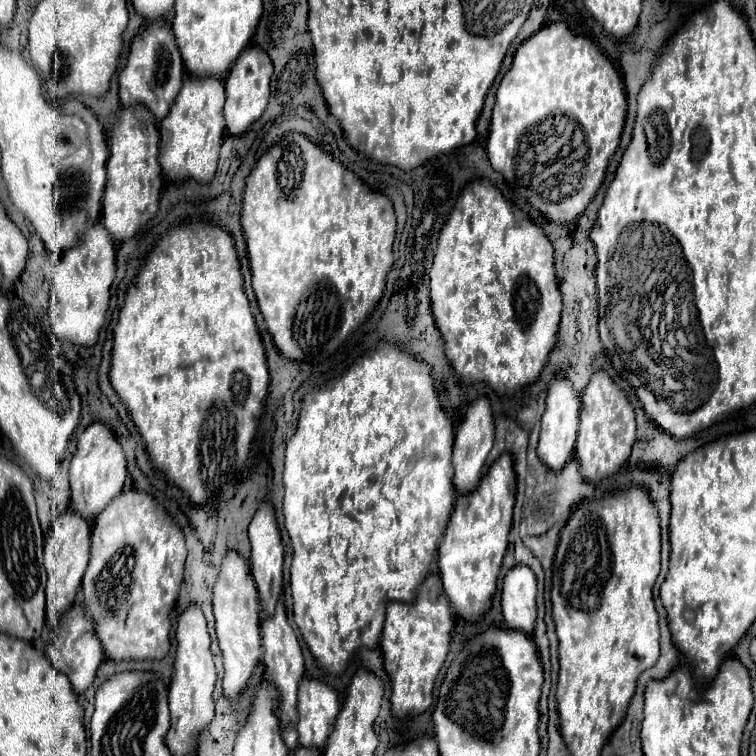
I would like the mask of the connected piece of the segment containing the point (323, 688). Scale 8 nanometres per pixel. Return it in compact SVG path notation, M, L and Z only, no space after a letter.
M307 676L301 678L295 722L299 744L323 748L329 728L339 712L339 706L339 696L329 684Z

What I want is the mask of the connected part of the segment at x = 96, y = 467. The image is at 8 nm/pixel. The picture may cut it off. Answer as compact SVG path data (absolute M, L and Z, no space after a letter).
M93 422L83 430L77 442L77 452L71 458L69 480L71 508L83 514L83 518L87 520L93 520L119 492L123 492L127 480L127 462L115 432L107 424Z

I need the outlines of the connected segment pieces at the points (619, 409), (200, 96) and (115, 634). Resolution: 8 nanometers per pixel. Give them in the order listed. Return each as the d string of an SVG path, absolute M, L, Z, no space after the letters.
M603 370L591 376L587 388L581 394L581 404L583 410L575 456L581 462L581 474L585 476L585 480L597 484L625 466L635 442L635 410L625 392Z
M187 76L183 80L183 86L173 106L169 108L169 114L159 124L159 134L161 134L159 164L167 180L195 178L199 182L209 182L213 178L217 168L221 138L225 136L223 104L225 104L223 80L197 78L197 76Z
M125 490L95 518L91 532L91 560L83 576L83 602L87 606L89 618L95 622L95 630L107 658L159 660L167 654L171 632L169 612L175 606L177 592L183 580L185 556L187 550L183 530L147 492Z

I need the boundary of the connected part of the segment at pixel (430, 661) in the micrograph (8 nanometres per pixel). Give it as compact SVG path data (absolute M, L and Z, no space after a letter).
M431 572L423 580L413 602L397 602L387 608L387 618L381 634L381 652L385 658L385 670L393 686L391 710L397 718L423 714L431 706L433 684L449 652L451 630L453 614L449 598L443 592L441 576L435 572Z

